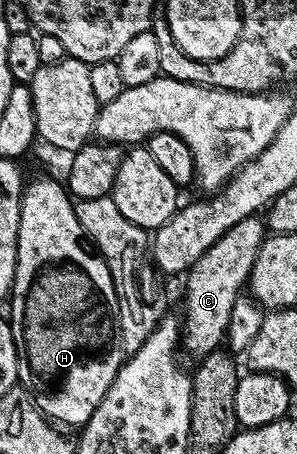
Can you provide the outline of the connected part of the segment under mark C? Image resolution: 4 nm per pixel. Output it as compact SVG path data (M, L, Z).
M249 215L225 231L187 271L184 277L184 317L180 331L184 351L186 349L194 357L201 357L221 346L228 329L228 317L232 317L232 305L236 305L247 286L263 238L263 220L258 215Z

